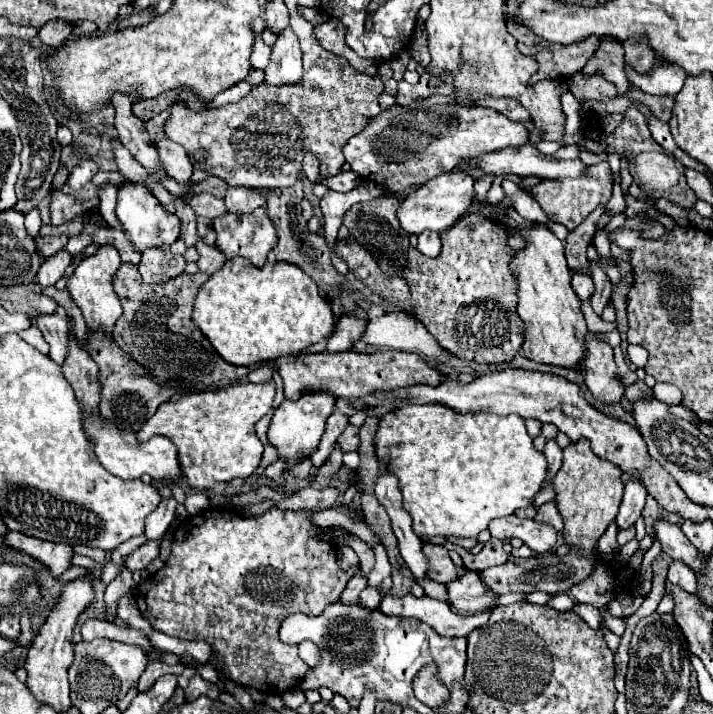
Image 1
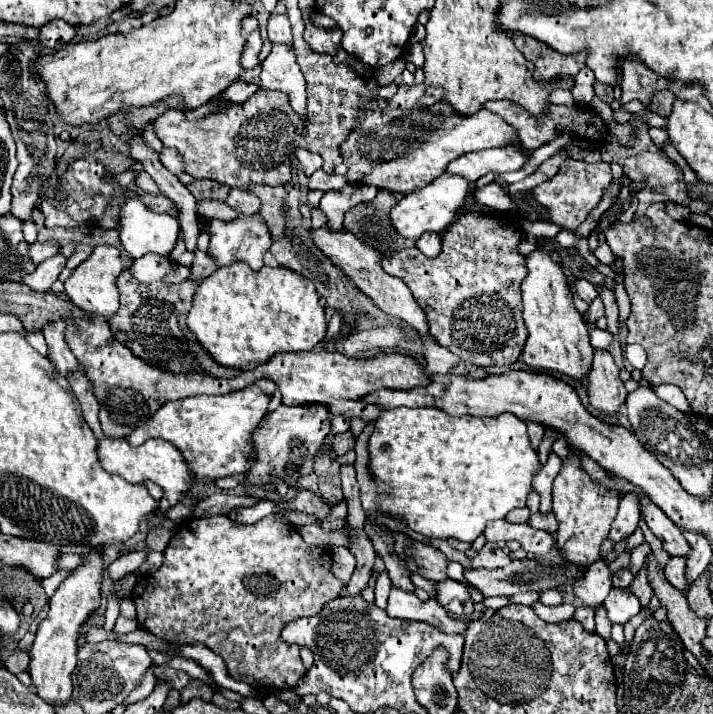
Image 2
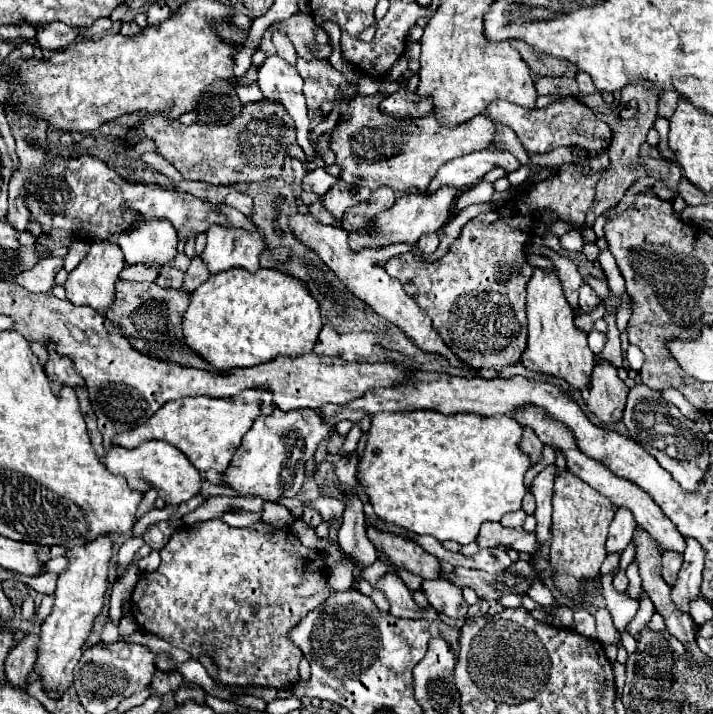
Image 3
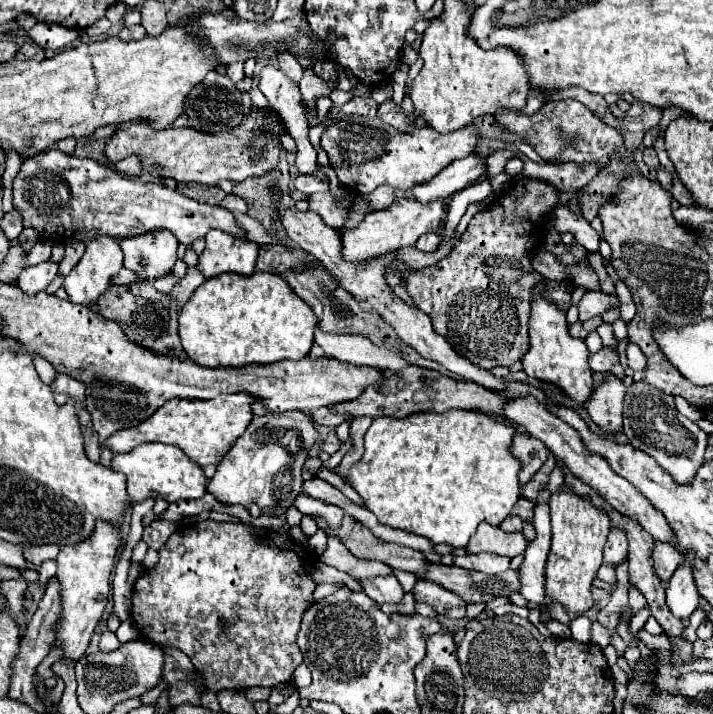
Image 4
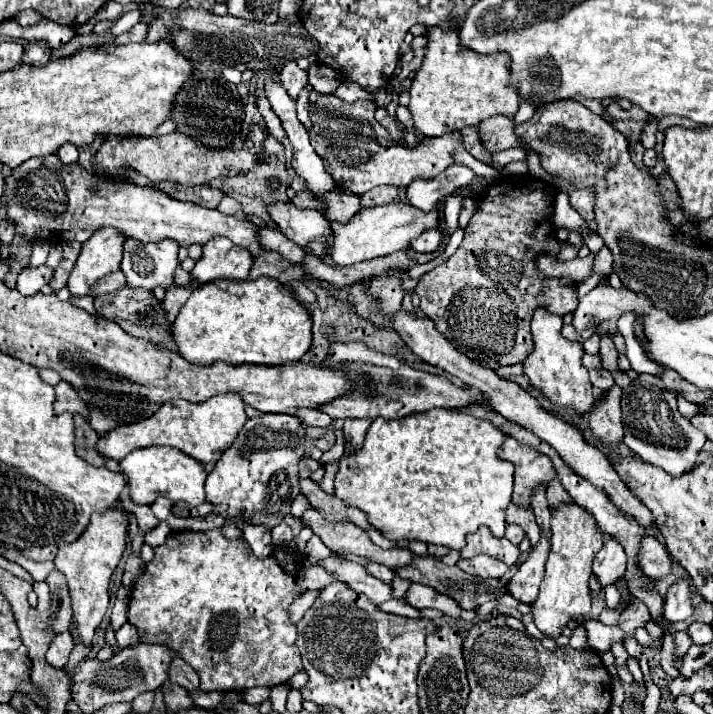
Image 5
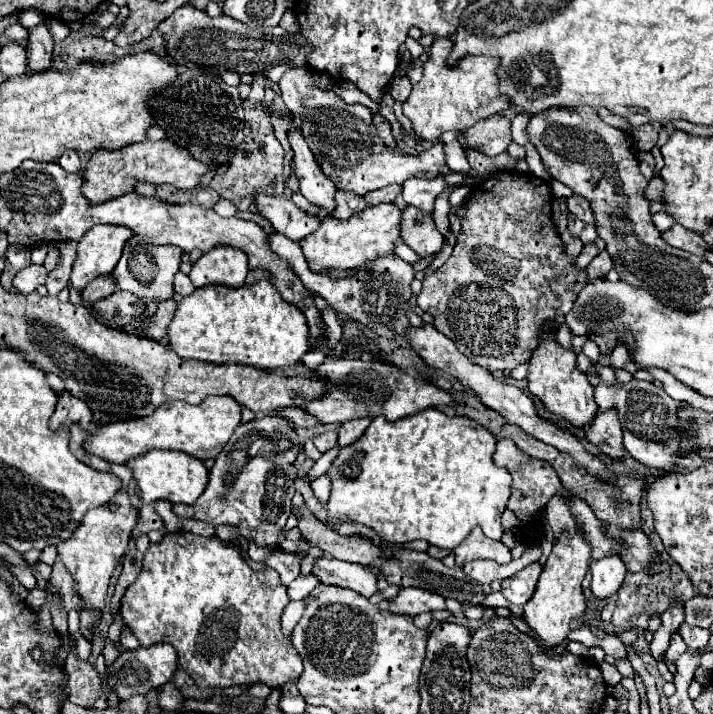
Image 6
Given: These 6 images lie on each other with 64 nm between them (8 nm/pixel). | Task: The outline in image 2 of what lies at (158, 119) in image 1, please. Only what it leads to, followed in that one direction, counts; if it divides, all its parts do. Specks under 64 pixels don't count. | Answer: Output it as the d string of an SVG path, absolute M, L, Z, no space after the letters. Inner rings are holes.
M149 122L144 131L142 132L144 141L151 147L153 148L155 151L161 151L163 144L160 141L160 139L155 136L156 134L154 134L153 131L153 122Z

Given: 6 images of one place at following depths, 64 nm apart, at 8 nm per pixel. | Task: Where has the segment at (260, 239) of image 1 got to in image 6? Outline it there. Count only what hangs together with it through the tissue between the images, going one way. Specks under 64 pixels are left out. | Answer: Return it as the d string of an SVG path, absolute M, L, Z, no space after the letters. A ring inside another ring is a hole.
M216 246L206 252L188 274L196 288L218 284L228 288L240 288L248 274L248 256L230 246Z

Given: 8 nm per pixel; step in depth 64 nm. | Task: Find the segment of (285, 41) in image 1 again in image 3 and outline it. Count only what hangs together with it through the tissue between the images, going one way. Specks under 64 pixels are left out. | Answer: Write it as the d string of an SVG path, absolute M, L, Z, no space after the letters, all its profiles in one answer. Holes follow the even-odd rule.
M270 56L258 70L258 86L260 86L262 94L268 100L280 102L286 108L286 112L292 116L294 130L296 130L296 142L304 150L306 160L310 162L316 158L316 150L308 140L310 120L308 120L308 112L306 112L302 84L304 84L304 80L300 78L298 70L288 66L278 56Z

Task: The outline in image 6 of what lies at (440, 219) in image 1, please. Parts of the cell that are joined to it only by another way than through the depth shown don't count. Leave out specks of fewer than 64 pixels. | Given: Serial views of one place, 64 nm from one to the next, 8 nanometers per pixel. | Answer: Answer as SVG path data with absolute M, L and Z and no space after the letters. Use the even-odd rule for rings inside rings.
M394 204L368 206L362 212L356 212L348 220L338 220L326 216L312 236L300 240L300 248L308 260L308 268L316 274L324 274L330 270L350 270L358 268L364 262L370 262L378 256L392 254L394 242L400 238L400 208Z

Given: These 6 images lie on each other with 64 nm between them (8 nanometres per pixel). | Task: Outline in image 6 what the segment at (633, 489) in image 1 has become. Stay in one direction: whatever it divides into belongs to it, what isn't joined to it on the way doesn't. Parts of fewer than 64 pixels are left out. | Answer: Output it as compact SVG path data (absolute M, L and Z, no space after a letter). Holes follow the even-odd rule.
M608 554L600 560L594 560L590 564L590 572L592 572L592 582L590 582L592 596L598 600L608 600L622 586L622 580L626 576L626 566L618 558L618 554Z

